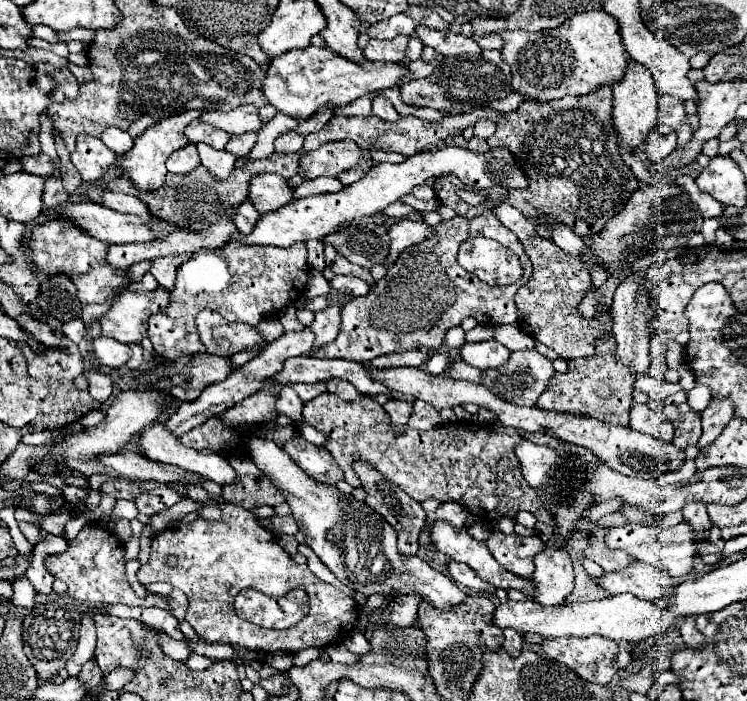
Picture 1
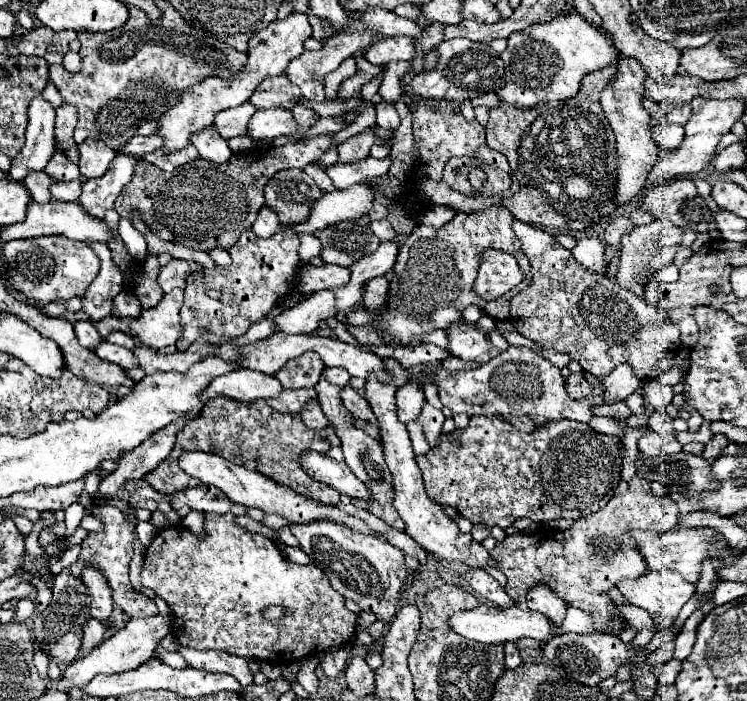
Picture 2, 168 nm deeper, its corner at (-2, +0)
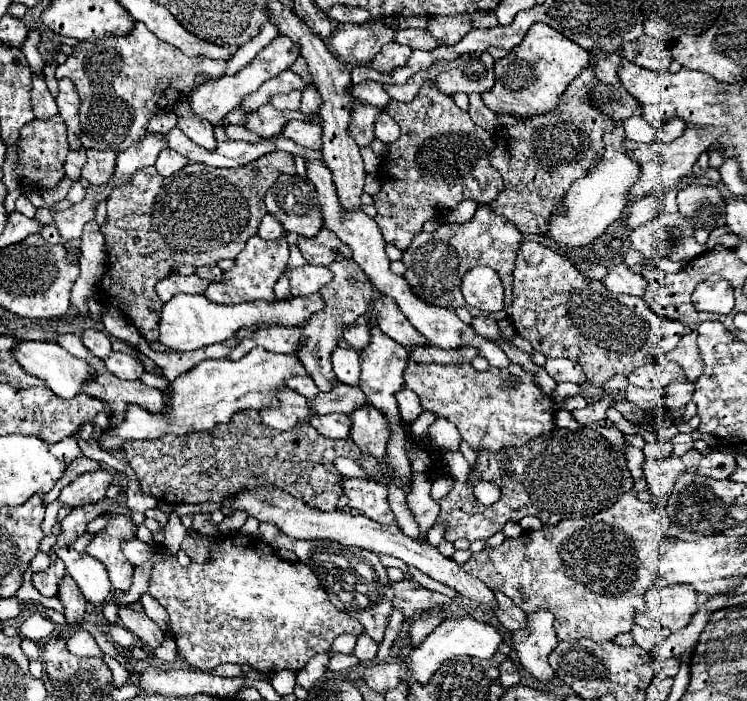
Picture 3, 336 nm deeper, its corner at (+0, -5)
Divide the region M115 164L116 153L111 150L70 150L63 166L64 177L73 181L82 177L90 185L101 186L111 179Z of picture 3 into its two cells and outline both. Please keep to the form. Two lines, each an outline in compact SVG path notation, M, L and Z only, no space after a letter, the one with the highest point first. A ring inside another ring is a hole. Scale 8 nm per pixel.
M86 149L70 150L63 166L64 177L78 181L82 177L81 173L85 163L87 163Z
M86 149L87 163L84 164L81 176L90 185L101 186L106 184L116 164L116 153L111 150L92 150Z

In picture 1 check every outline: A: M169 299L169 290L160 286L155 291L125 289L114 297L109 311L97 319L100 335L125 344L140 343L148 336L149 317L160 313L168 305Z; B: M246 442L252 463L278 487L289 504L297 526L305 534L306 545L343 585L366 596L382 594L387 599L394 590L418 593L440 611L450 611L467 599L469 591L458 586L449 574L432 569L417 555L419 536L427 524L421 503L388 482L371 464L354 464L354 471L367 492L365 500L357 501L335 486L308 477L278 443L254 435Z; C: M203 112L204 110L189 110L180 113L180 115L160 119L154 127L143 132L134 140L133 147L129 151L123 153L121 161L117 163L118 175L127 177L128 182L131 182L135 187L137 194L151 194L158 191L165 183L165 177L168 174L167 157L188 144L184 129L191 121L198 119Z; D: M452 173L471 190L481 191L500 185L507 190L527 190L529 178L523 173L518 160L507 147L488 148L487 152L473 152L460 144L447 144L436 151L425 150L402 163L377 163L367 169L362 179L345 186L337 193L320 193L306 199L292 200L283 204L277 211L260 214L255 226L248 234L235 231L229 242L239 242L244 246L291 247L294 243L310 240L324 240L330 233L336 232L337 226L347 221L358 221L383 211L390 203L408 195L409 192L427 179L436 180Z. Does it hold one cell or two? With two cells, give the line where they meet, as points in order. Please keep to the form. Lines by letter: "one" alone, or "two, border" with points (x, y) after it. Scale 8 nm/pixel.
A: one
B: two, border (364, 501), (390, 524), (396, 533), (398, 551), (405, 556), (416, 555)
C: one
D: one

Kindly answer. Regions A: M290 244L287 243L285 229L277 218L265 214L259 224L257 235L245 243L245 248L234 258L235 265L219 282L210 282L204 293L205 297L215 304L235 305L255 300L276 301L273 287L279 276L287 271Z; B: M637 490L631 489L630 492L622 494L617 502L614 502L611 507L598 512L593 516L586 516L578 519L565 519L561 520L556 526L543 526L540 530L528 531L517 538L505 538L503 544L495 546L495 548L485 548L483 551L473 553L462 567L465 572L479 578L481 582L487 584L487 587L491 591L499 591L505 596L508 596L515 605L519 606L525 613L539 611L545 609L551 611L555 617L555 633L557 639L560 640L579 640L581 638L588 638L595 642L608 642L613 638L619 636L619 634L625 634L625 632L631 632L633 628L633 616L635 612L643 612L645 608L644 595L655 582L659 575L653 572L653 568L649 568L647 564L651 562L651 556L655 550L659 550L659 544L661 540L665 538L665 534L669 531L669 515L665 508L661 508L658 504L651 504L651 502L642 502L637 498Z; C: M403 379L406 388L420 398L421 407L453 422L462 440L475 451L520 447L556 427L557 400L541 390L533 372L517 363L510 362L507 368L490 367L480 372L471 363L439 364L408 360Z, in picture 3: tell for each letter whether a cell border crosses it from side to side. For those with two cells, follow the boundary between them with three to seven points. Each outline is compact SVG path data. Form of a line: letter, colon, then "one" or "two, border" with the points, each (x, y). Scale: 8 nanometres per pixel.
A: two, border (257, 235), (268, 240), (284, 235)
B: one
C: one

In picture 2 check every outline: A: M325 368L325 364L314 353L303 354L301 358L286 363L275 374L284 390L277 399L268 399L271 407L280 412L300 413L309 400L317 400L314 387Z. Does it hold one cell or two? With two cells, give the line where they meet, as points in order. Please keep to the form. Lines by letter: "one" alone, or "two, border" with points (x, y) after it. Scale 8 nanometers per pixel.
A: two, border (313, 388), (298, 388), (284, 389)

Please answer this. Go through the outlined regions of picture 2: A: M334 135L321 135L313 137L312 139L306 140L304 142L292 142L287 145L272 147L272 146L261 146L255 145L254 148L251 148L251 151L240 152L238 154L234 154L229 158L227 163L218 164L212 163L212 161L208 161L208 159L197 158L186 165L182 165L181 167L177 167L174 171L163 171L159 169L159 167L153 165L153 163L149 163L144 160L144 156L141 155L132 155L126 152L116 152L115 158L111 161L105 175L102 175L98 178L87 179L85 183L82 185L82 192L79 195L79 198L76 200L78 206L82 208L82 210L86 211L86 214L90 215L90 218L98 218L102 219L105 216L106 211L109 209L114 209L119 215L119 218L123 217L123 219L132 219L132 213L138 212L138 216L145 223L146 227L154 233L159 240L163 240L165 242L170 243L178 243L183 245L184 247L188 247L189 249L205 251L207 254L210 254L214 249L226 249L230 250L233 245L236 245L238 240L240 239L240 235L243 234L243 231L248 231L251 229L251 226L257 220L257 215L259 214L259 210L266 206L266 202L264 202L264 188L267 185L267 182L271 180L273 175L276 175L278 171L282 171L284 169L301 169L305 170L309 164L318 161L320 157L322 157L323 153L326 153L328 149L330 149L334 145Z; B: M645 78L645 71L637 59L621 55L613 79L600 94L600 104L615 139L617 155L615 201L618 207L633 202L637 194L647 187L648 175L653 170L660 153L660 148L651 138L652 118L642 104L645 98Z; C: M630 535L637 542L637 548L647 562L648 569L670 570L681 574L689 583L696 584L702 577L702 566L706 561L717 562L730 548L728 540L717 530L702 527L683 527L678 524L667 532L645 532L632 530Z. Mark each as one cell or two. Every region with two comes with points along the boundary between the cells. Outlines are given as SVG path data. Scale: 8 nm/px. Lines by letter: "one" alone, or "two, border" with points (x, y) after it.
A: two, border (143, 160), (136, 166), (130, 181), (117, 195), (112, 203), (112, 207)
B: one
C: one

